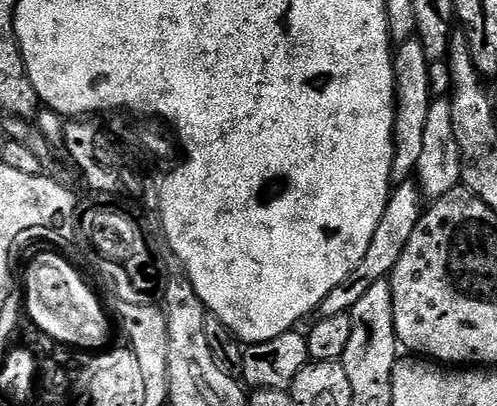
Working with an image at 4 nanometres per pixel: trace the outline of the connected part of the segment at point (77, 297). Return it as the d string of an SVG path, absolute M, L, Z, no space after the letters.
M59 253L48 258L48 262L36 262L36 266L28 270L28 288L34 292L36 315L45 334L58 338L66 347L76 346L80 352L87 346L100 346L100 342L109 342L106 330L110 326L99 296L90 287L83 286L83 276Z

